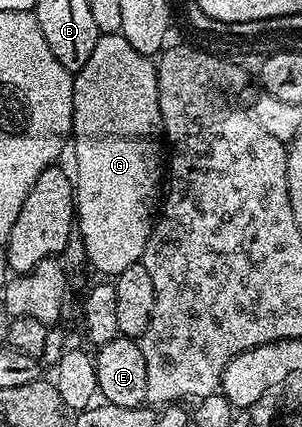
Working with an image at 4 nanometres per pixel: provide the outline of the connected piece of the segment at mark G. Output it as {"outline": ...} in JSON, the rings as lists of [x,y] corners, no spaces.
{"outline":[[[120,33],[98,36],[91,59],[73,78],[71,153],[72,149],[77,164],[75,229],[85,248],[85,257],[101,273],[116,275],[127,271],[127,267],[140,262],[159,209],[159,194],[163,189],[163,130],[156,64],[135,51]]]}

